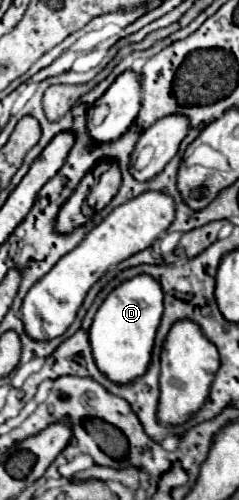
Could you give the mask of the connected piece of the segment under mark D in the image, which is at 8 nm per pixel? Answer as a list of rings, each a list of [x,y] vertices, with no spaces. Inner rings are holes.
[[[141,273],[133,279],[127,279],[107,295],[89,329],[89,341],[97,367],[113,383],[129,383],[147,371],[161,315],[163,291],[151,275]]]

